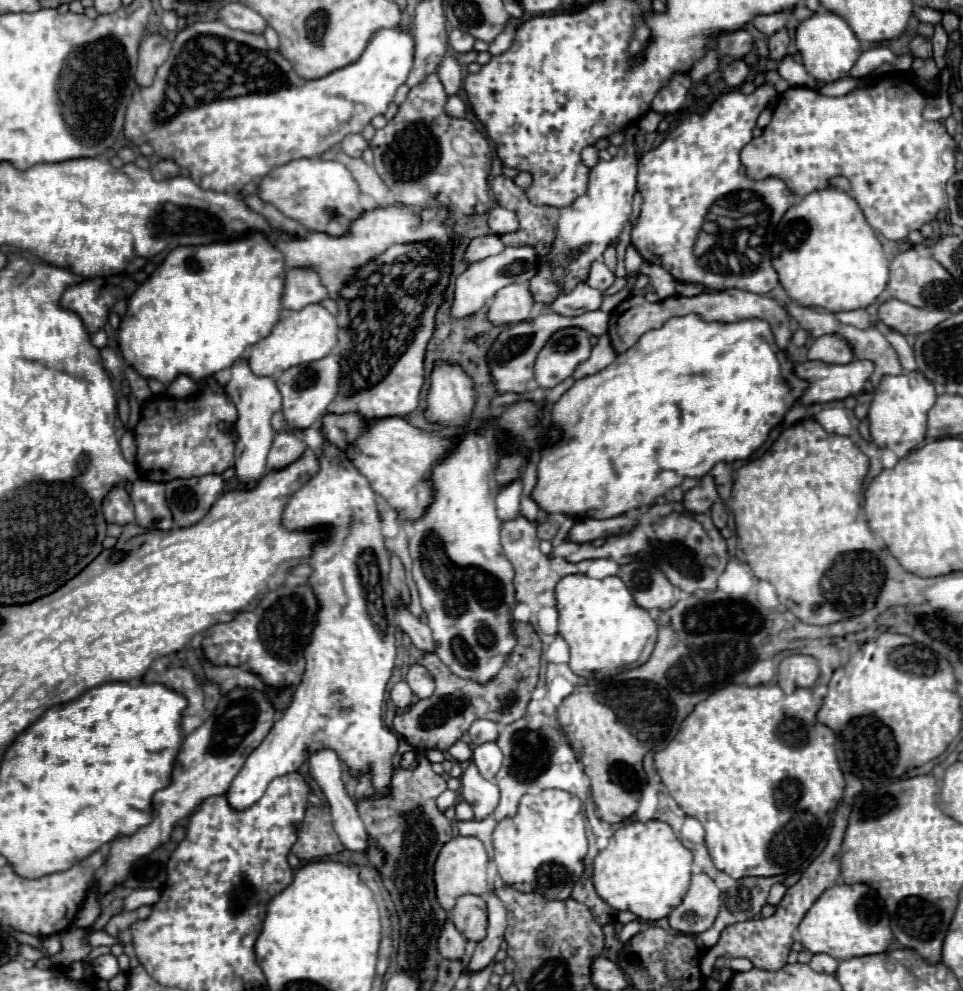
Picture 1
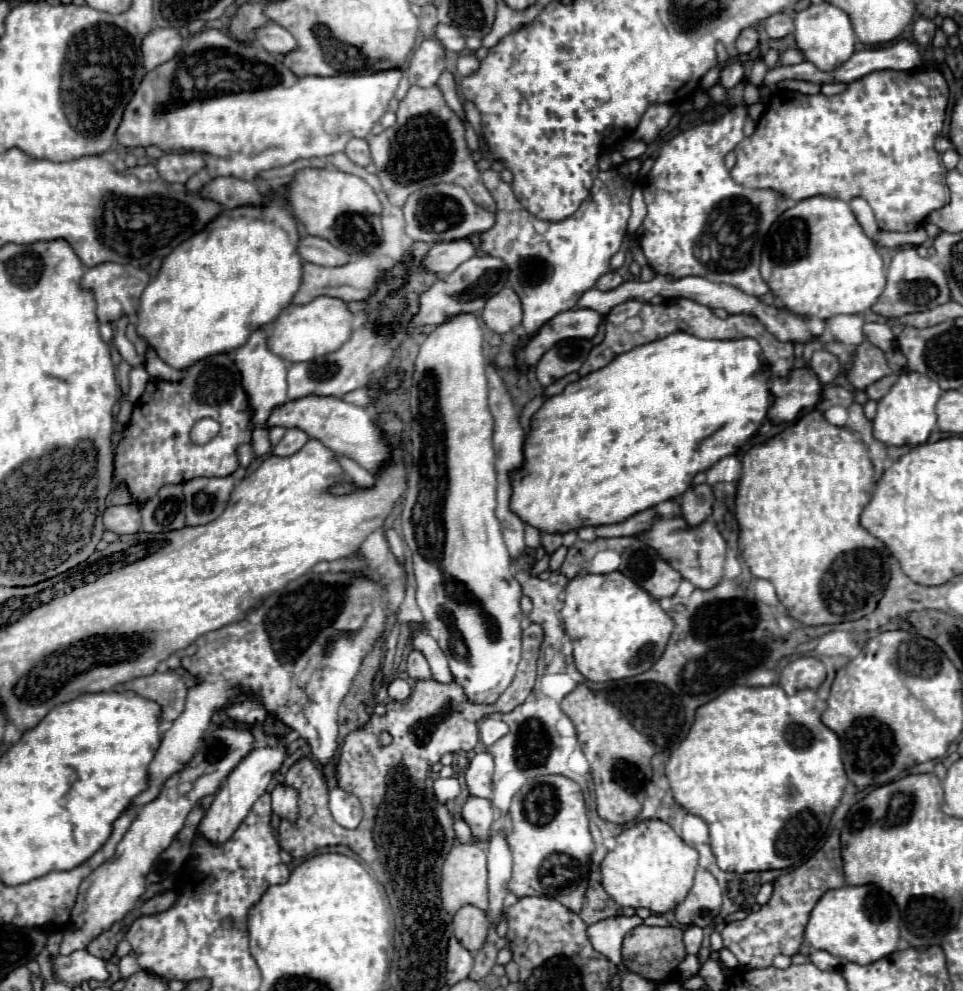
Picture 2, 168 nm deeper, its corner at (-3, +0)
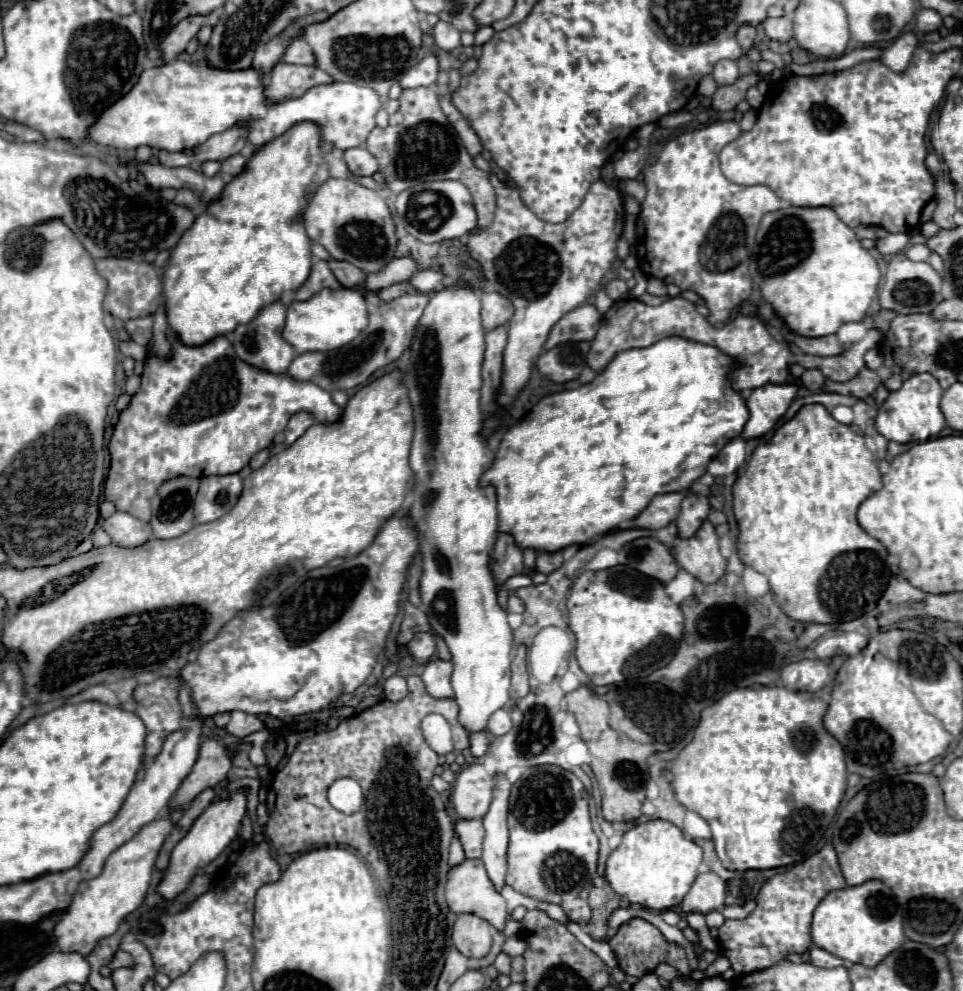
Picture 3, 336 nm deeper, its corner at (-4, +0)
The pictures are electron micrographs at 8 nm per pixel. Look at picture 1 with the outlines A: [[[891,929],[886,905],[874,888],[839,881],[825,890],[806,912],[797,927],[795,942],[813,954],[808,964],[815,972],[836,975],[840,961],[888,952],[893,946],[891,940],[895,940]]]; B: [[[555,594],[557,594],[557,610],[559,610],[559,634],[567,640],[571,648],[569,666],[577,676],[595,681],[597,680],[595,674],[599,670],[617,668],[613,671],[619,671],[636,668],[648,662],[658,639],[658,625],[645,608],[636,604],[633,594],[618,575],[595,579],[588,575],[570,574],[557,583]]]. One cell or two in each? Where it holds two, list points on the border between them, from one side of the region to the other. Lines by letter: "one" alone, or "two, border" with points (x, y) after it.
A: two, border (813, 954), (828, 953), (840, 960)
B: one

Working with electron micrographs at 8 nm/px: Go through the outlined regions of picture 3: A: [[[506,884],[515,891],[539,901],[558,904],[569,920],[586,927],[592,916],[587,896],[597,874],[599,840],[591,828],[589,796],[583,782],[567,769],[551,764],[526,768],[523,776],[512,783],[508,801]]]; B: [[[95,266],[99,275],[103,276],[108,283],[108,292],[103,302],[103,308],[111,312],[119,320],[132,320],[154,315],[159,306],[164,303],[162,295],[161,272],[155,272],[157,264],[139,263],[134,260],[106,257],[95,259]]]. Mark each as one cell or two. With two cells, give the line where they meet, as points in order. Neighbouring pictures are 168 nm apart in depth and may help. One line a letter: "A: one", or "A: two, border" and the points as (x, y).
A: one
B: one

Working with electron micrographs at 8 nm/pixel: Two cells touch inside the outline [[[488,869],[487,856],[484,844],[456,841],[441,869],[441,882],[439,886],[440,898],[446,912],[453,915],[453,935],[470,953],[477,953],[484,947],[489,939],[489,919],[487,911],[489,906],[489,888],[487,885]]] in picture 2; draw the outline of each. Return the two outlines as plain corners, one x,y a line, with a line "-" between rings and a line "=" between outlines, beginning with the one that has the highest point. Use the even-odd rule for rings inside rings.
456,841
441,869
441,882
439,886
440,898
446,912
453,915
459,908
468,904
477,906
487,913
489,906
489,888
487,885
488,869
487,856
484,844
471,842
461,843
=
466,905
453,914
453,935
470,953
477,953
489,939
489,919
487,913
477,906

